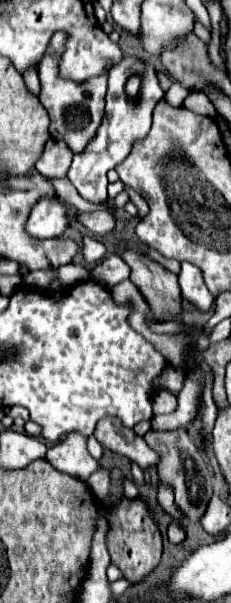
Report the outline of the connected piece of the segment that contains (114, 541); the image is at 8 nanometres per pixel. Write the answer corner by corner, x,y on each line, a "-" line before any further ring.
126,497
120,501
118,509
110,517
110,533
108,533
108,549
112,553
112,563
120,567
124,577
136,585
140,583
150,571
156,569
162,555
162,535
156,523
148,517
146,505
142,499
128,501

